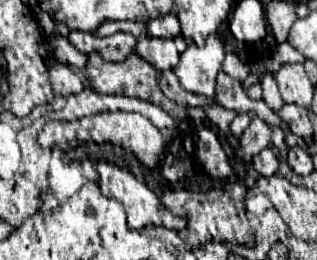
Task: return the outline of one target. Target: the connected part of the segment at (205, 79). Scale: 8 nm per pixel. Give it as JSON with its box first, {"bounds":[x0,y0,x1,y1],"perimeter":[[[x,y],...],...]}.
{"bounds":[175,36,225,98],"perimeter":[[[211,36],[203,48],[191,44],[175,66],[175,74],[187,92],[215,98],[215,78],[221,70],[225,50],[223,44]]]}

